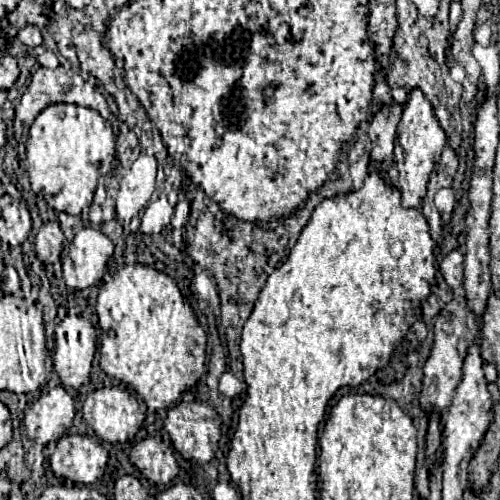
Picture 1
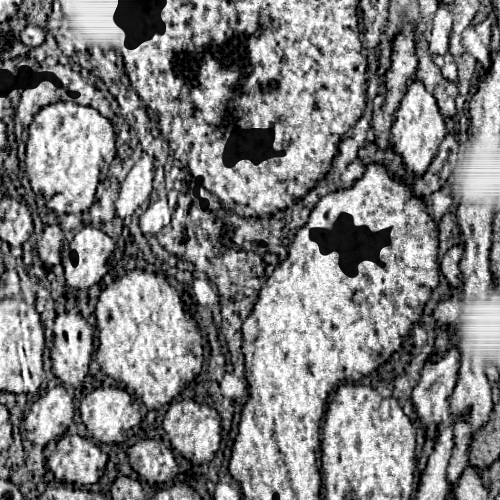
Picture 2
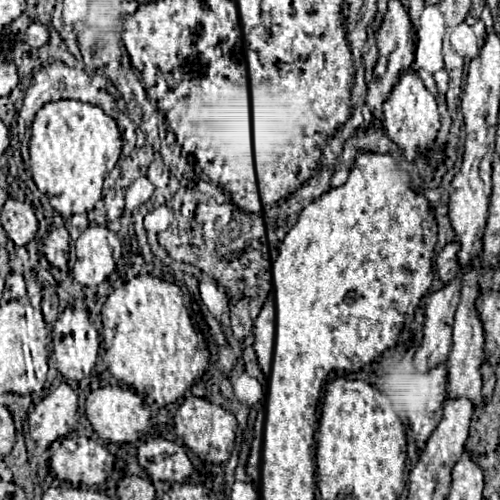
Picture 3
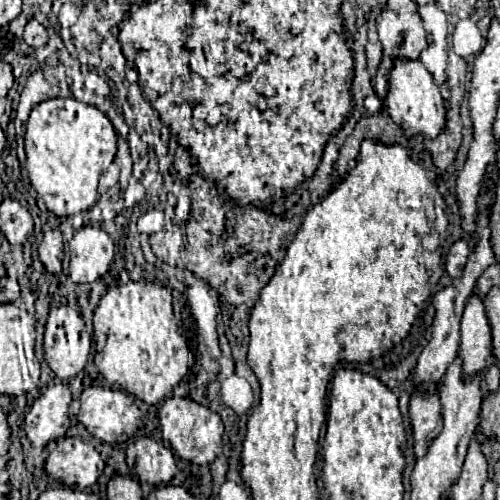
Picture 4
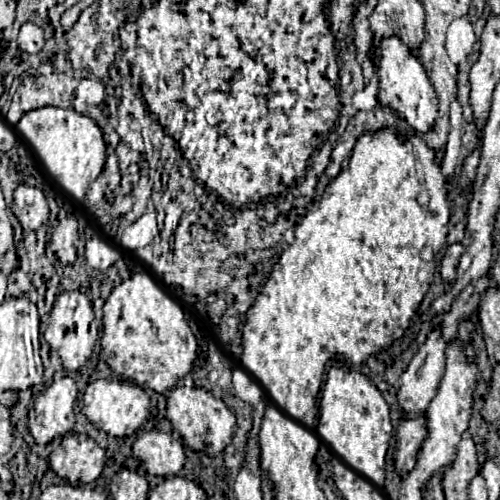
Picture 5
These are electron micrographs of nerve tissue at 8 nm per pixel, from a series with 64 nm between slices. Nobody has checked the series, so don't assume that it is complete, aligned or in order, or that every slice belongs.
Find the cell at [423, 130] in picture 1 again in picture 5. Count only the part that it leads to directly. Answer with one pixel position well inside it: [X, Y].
[404, 87]

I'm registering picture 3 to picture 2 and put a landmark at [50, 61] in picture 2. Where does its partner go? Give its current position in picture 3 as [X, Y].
[54, 61]

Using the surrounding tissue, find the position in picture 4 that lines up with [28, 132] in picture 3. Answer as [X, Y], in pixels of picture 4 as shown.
[24, 132]

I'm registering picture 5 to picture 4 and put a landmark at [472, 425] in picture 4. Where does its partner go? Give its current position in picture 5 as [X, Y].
[464, 433]

